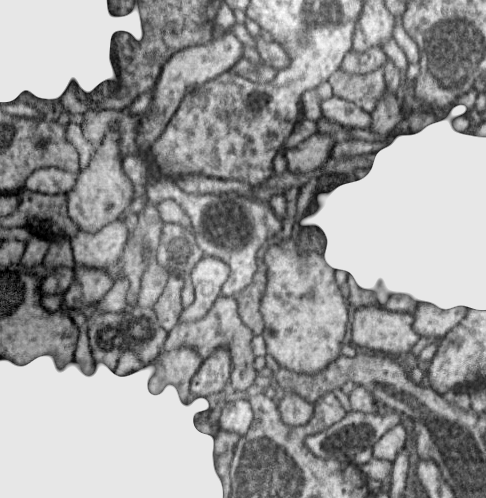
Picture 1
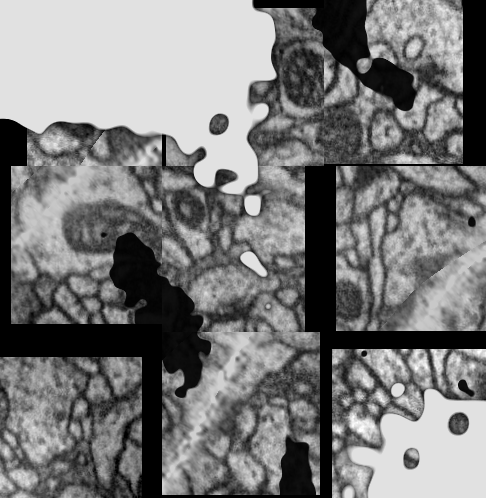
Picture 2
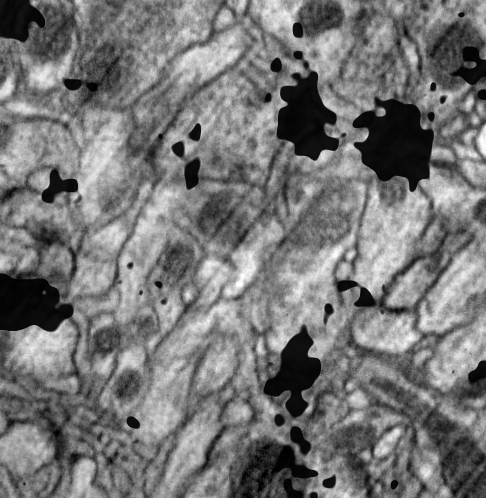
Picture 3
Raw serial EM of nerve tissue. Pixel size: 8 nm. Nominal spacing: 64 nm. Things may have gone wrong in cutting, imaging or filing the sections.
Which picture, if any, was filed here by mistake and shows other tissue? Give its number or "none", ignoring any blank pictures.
none

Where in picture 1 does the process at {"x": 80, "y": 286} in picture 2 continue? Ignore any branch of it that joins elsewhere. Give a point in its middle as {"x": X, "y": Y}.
{"x": 210, "y": 274}

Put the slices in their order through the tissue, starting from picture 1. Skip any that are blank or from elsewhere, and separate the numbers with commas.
1, 3, 2

